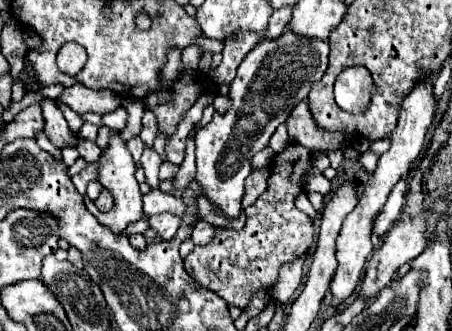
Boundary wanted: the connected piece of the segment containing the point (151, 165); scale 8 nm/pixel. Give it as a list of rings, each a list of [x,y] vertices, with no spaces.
[[[144,148],[144,154],[140,158],[140,164],[144,168],[144,174],[146,174],[146,184],[152,188],[152,190],[158,190],[160,186],[160,180],[158,180],[158,168],[162,164],[160,156],[156,154],[154,148]]]

